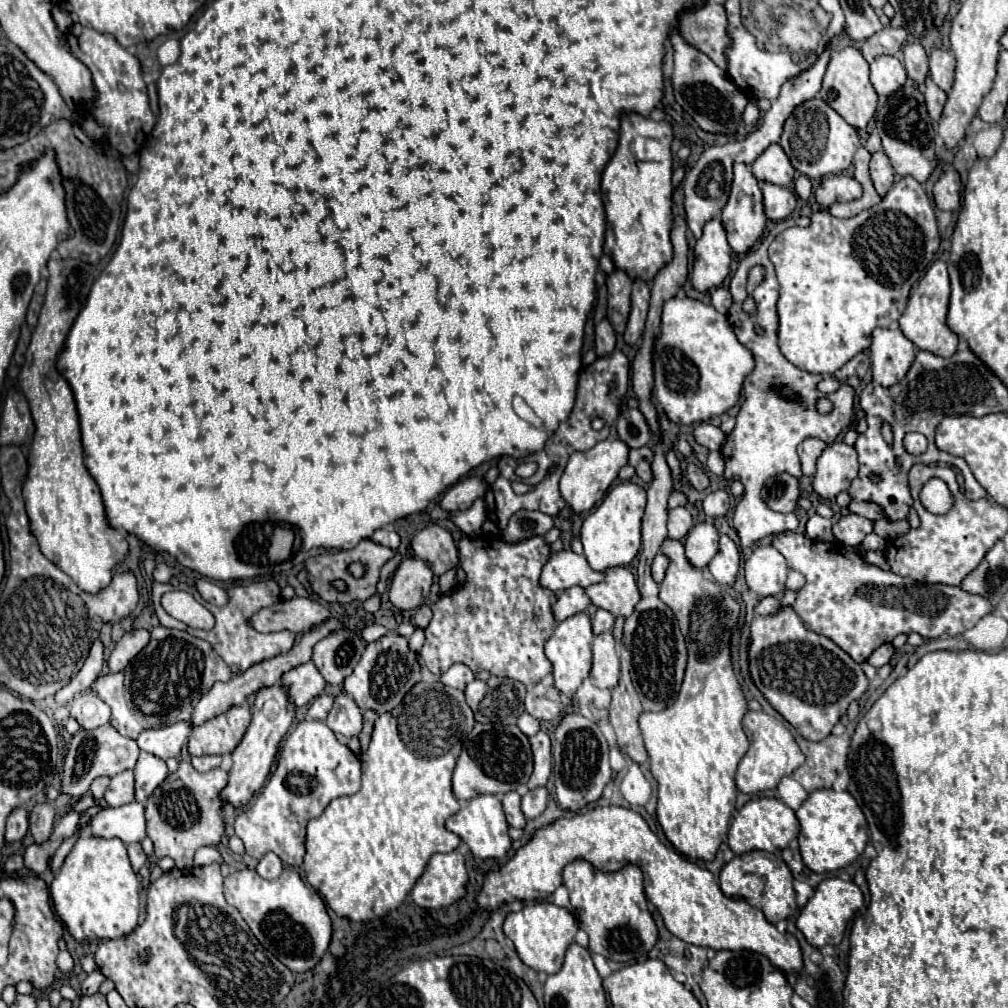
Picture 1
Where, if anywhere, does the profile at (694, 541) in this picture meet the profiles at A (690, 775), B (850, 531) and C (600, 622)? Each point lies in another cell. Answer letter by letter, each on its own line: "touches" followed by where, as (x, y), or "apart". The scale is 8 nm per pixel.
A: touches (688, 559)
B: apart
C: apart

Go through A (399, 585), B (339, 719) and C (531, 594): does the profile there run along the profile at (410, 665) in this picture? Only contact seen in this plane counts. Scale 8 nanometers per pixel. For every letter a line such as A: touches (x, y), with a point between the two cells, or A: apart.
A: apart
B: touches (353, 700)
C: touches (421, 661)

